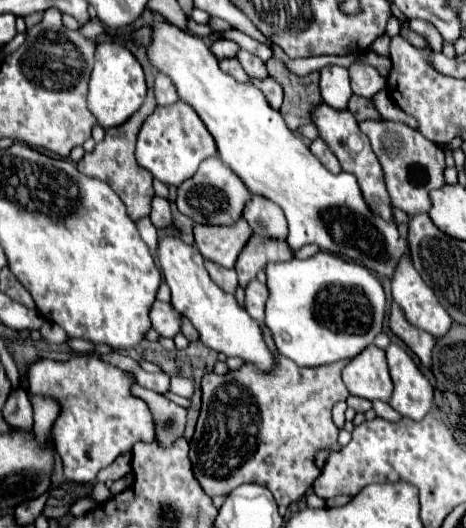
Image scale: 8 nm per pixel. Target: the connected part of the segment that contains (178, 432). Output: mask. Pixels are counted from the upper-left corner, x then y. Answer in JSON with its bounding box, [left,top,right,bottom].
[132,385,186,447]

